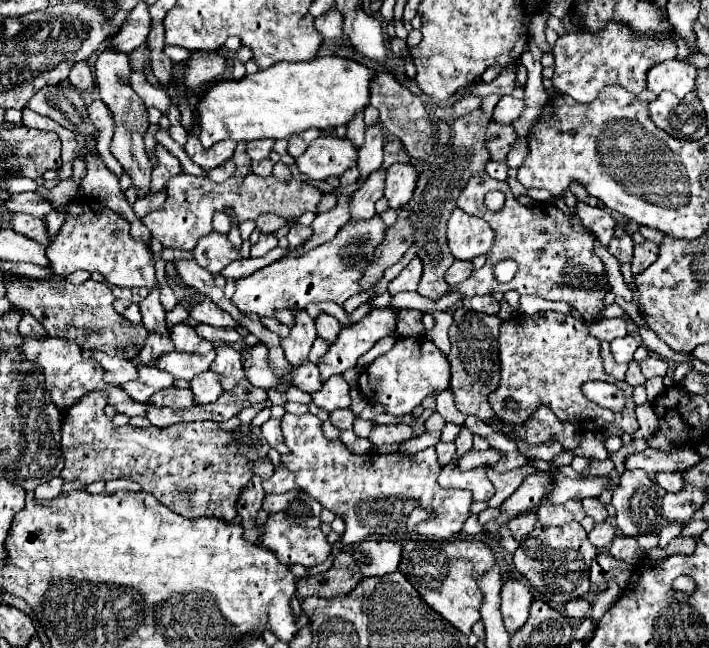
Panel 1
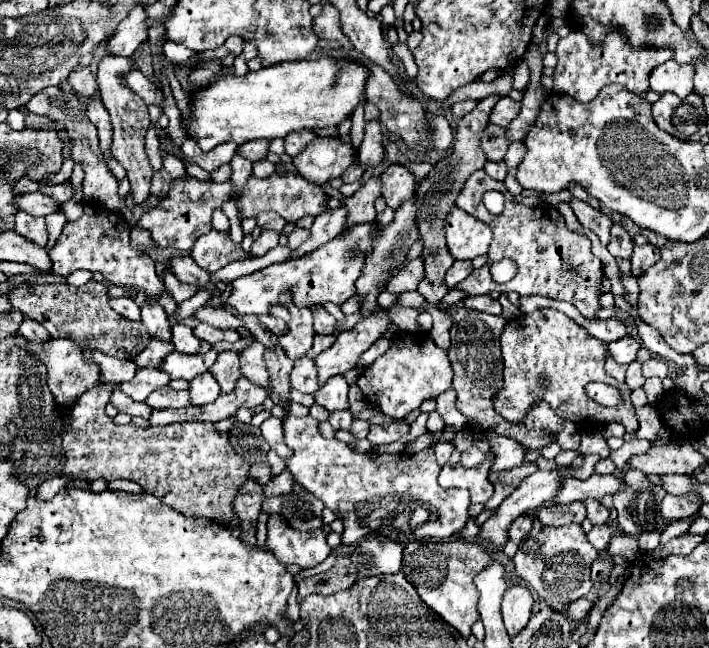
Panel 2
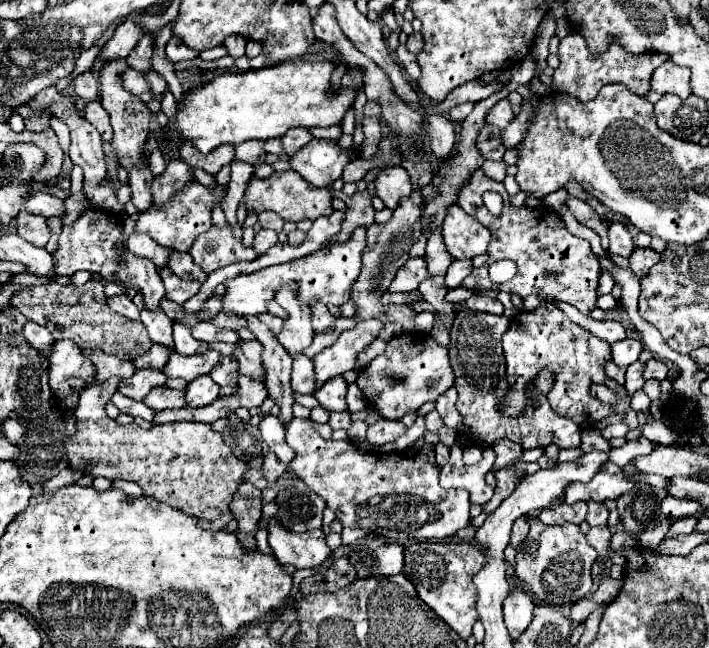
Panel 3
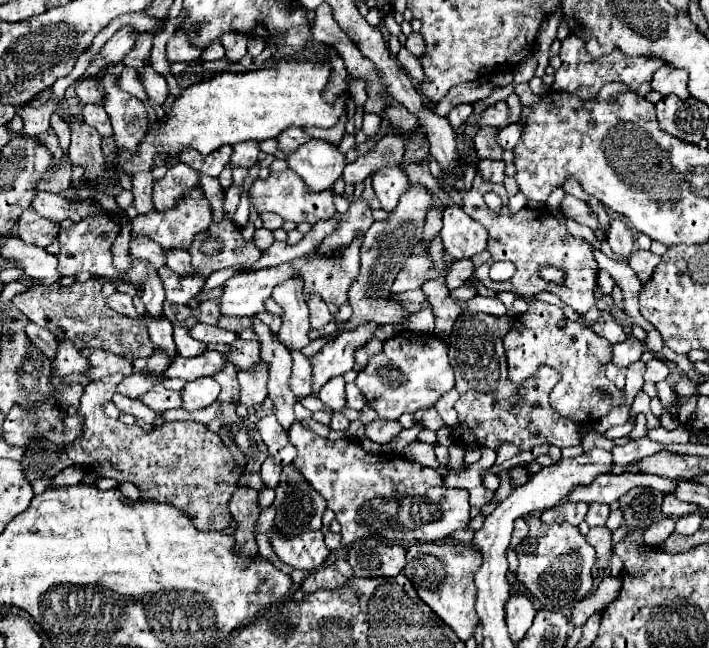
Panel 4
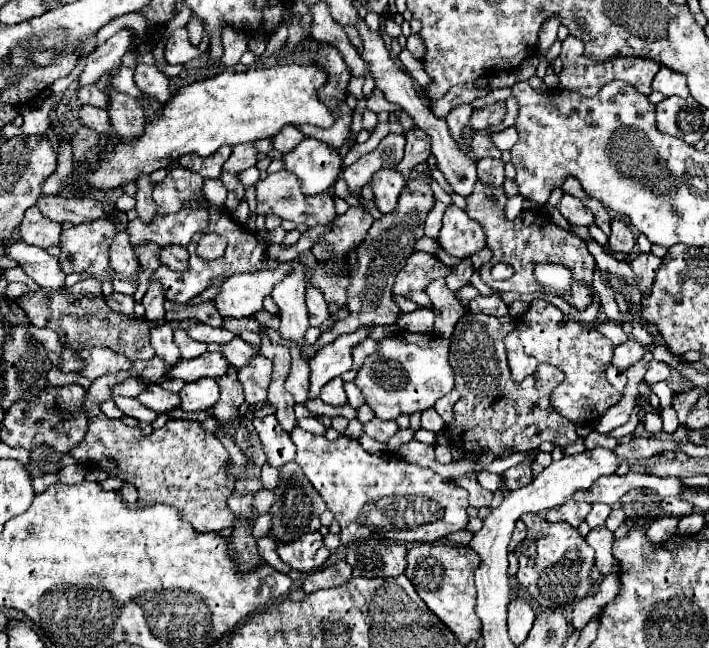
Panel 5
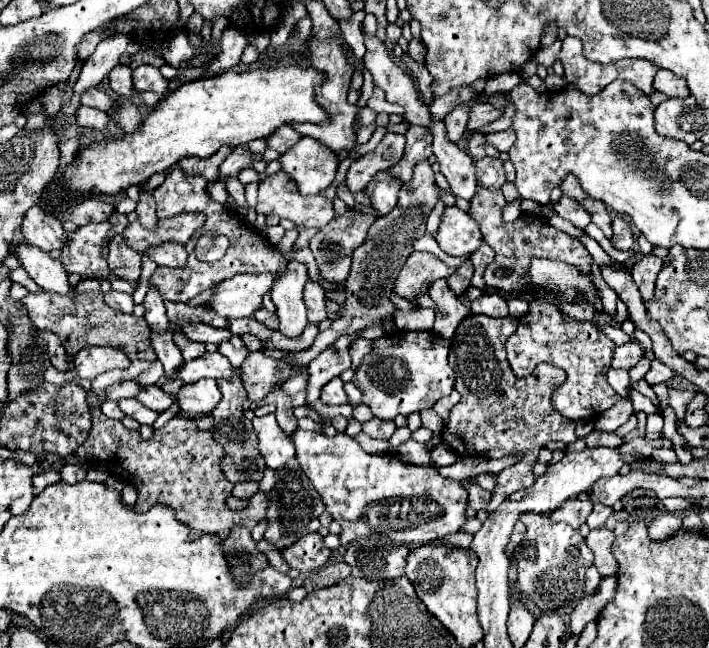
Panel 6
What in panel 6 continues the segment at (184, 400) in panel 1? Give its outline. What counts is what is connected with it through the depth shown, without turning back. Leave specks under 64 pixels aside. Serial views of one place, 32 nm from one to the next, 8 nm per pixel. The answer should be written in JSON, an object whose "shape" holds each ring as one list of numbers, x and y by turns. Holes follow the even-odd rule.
{"shape":[[148,386,148,388,142,388,138,394,136,394,136,400,142,402,144,406,148,406,150,410,156,410,156,412,164,412,166,408,170,408,170,404,174,404,174,396,166,394,162,388,158,386]]}

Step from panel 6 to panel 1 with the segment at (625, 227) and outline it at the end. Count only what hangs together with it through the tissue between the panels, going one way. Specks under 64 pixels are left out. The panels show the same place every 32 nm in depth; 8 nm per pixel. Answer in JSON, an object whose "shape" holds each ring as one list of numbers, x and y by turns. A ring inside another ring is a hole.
{"shape":[[616,226,614,236,608,244,608,252,612,256,616,256,618,262,630,262,632,260,632,248,634,248,634,242,632,242,630,234,626,234,620,226]]}

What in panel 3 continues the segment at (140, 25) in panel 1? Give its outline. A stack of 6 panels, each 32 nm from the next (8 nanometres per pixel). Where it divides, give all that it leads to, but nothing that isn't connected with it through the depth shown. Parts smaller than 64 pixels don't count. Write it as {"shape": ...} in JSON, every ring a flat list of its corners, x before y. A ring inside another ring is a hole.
{"shape":[[136,14,130,16,130,20,126,20,124,24,120,24,114,32,114,36,104,44,102,52,100,52,100,60,106,62,106,60,118,60,118,58,126,58,134,46,138,44,138,40,142,38,144,30,136,24,134,20]]}

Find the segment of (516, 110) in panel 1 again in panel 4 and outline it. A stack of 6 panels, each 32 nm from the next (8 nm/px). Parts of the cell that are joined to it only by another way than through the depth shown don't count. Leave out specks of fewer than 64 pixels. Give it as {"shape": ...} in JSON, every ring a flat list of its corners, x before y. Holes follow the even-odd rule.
{"shape":[[496,102,492,108,486,108,484,114,480,114,480,128,482,126,496,126,504,128,508,120,508,104,506,102]]}

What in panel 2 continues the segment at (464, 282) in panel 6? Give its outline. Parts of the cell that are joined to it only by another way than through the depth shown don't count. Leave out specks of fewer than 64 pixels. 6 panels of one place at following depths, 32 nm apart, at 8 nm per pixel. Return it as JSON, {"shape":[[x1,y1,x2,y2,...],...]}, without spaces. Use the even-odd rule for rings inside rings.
{"shape":[[456,260,450,268,448,268,448,272,446,272,446,286,448,288,454,288,454,286,458,286,470,272,472,272,474,268,472,268,472,262,470,260]]}

